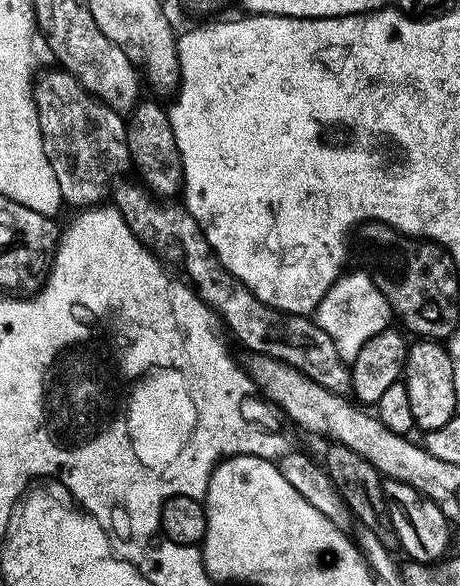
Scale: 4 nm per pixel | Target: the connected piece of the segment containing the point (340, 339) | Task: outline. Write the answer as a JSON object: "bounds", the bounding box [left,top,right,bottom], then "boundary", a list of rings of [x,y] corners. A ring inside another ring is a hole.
{"bounds":[316,271,392,365],"boundary":[[[354,271],[351,275],[343,274],[324,293],[324,297],[318,303],[316,322],[328,337],[332,337],[332,345],[336,345],[336,353],[347,365],[353,363],[356,353],[364,349],[366,342],[376,333],[387,330],[391,326],[392,312],[390,303],[379,289],[377,282],[369,279],[362,271]]]}

